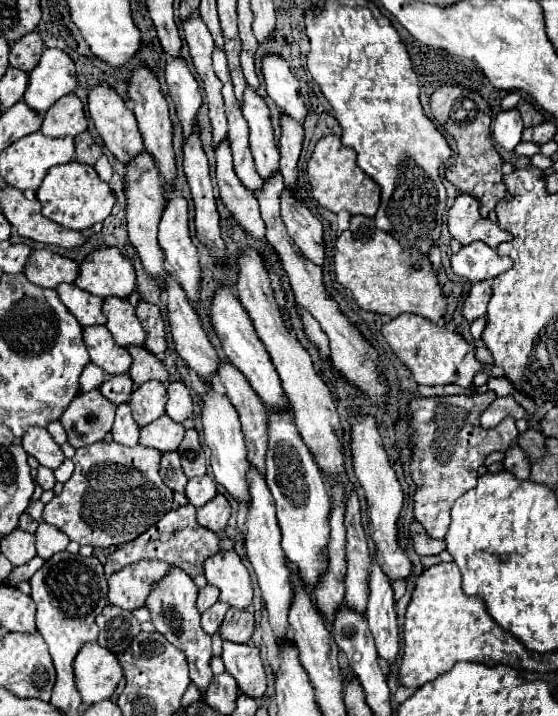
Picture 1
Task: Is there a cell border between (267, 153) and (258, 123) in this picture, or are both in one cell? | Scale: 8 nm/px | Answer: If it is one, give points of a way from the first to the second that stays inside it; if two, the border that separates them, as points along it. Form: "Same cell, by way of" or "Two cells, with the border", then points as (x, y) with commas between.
Same cell, by way of (265, 132)

